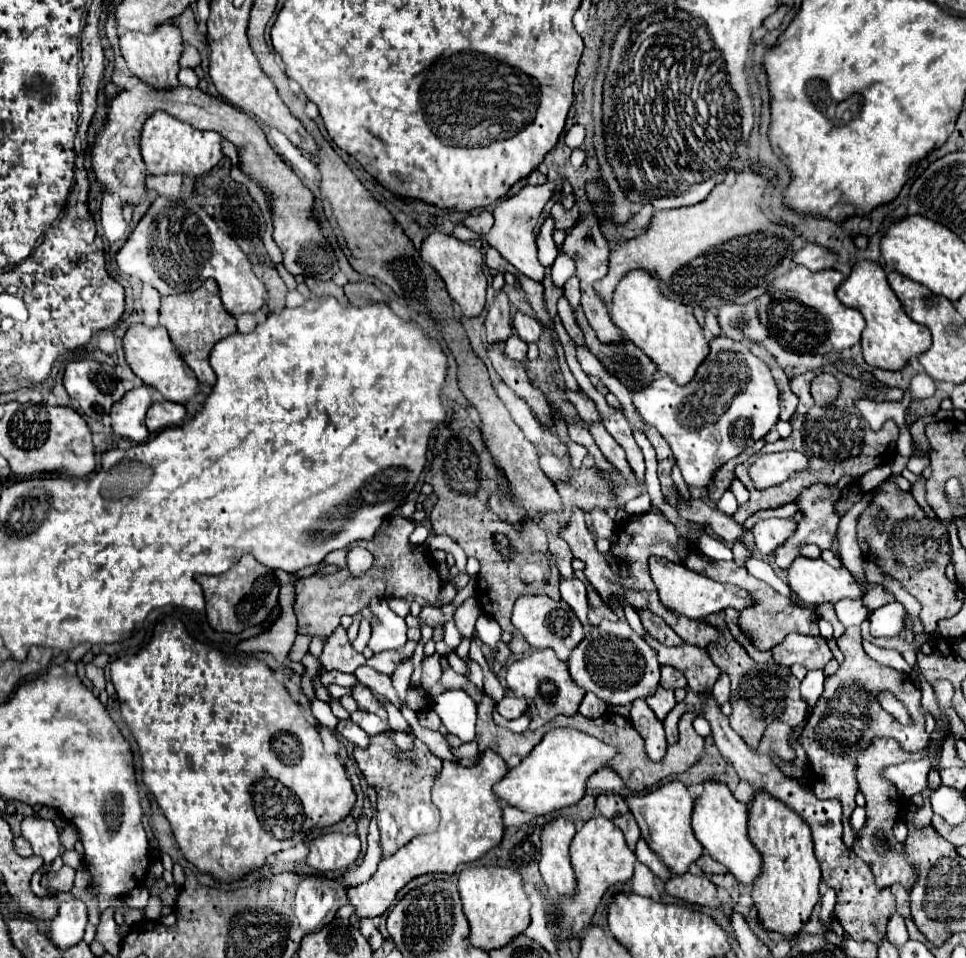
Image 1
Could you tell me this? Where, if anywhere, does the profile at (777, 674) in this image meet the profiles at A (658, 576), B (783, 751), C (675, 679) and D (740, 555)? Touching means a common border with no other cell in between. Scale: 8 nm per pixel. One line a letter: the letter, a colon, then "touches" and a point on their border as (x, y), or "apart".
A: touches (713, 614)
B: touches (769, 722)
C: apart
D: apart

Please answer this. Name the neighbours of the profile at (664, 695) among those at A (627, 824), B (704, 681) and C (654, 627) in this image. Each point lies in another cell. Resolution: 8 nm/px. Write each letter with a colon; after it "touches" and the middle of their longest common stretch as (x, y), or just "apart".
A: apart
B: apart
C: apart

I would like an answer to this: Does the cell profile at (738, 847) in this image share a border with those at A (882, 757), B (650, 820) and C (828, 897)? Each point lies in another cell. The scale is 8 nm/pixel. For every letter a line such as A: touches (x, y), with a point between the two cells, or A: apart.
A: apart
B: touches (693, 830)
C: apart

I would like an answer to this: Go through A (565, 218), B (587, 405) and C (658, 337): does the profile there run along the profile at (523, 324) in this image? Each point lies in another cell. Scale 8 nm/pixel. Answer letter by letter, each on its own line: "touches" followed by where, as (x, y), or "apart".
A: apart
B: apart
C: apart

